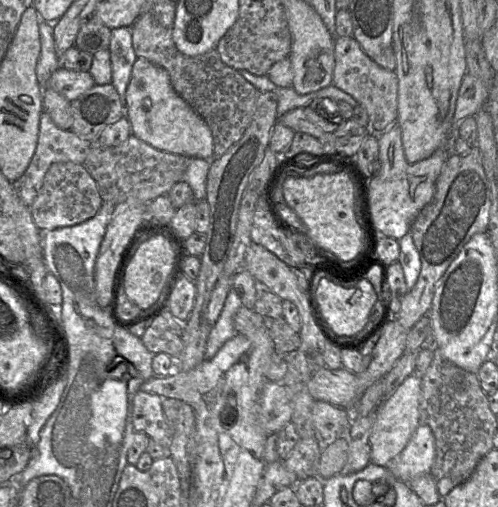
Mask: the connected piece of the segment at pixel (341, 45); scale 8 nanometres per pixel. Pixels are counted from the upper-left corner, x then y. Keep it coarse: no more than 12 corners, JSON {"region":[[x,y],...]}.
{"region":[[335,36],[332,85],[367,112],[370,132],[397,120],[398,80],[352,36]]}

